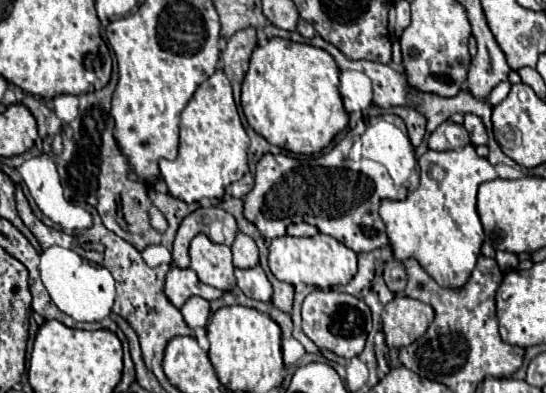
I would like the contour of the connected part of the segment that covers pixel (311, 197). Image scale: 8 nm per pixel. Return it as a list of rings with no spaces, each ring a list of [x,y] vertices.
[[[381,115],[376,117],[364,117],[356,125],[349,129],[346,135],[338,141],[330,152],[326,154],[318,154],[318,156],[284,156],[284,154],[264,154],[260,158],[260,162],[256,164],[256,182],[254,188],[248,192],[248,196],[244,198],[244,216],[258,226],[258,230],[262,232],[262,236],[266,240],[284,236],[286,228],[292,222],[308,222],[312,226],[316,226],[322,234],[334,236],[338,242],[346,244],[348,248],[352,248],[354,252],[370,252],[376,248],[382,248],[388,244],[388,236],[386,236],[386,228],[384,222],[378,214],[380,202],[384,198],[404,198],[406,192],[410,192],[418,188],[420,181],[420,169],[418,159],[414,170],[410,172],[408,180],[402,186],[396,186],[392,182],[392,178],[388,176],[386,168],[380,166],[380,162],[368,160],[360,156],[360,146],[358,146],[358,138],[376,122],[380,120],[388,120],[390,124],[394,124],[396,128],[400,128],[406,136],[408,136],[406,127],[400,118],[394,115]]]

